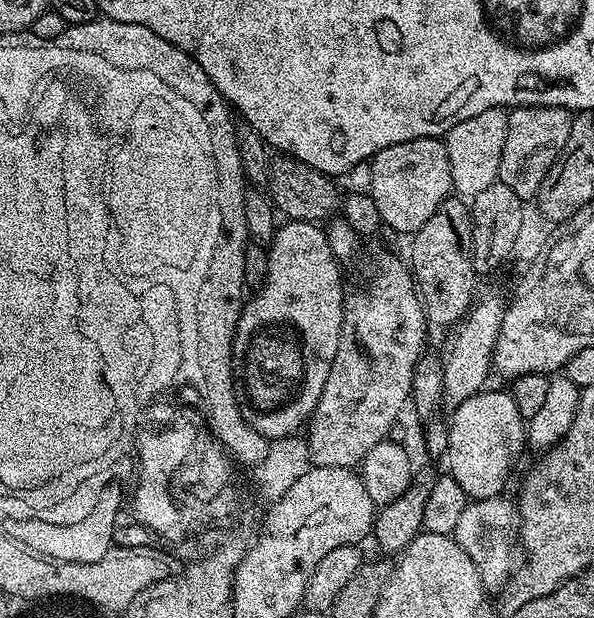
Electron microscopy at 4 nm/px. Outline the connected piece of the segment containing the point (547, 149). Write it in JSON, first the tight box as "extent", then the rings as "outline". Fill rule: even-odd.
{"extent":[499,106,573,198],"outline":[[[555,106],[512,109],[507,122],[507,138],[503,141],[503,158],[499,162],[500,183],[511,186],[511,190],[522,198],[536,197],[543,178],[547,178],[563,146],[567,146],[567,134],[571,134],[573,117],[570,109]]]}

